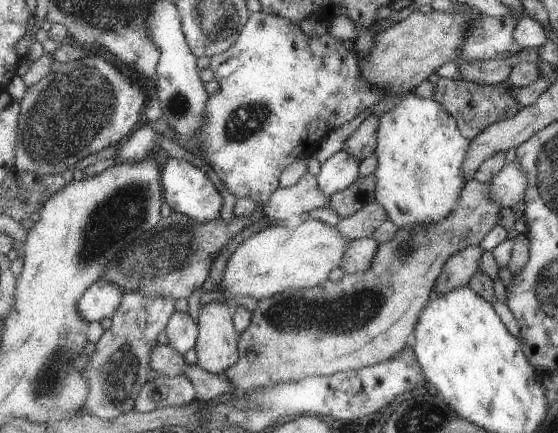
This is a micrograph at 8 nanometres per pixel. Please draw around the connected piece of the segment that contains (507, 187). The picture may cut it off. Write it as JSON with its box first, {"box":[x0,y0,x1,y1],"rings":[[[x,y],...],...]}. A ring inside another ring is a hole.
{"box":[489,159,527,208],"rings":[[[517,159],[505,163],[503,168],[489,182],[490,197],[502,208],[511,207],[524,200],[527,184],[526,174],[519,168]]]}

